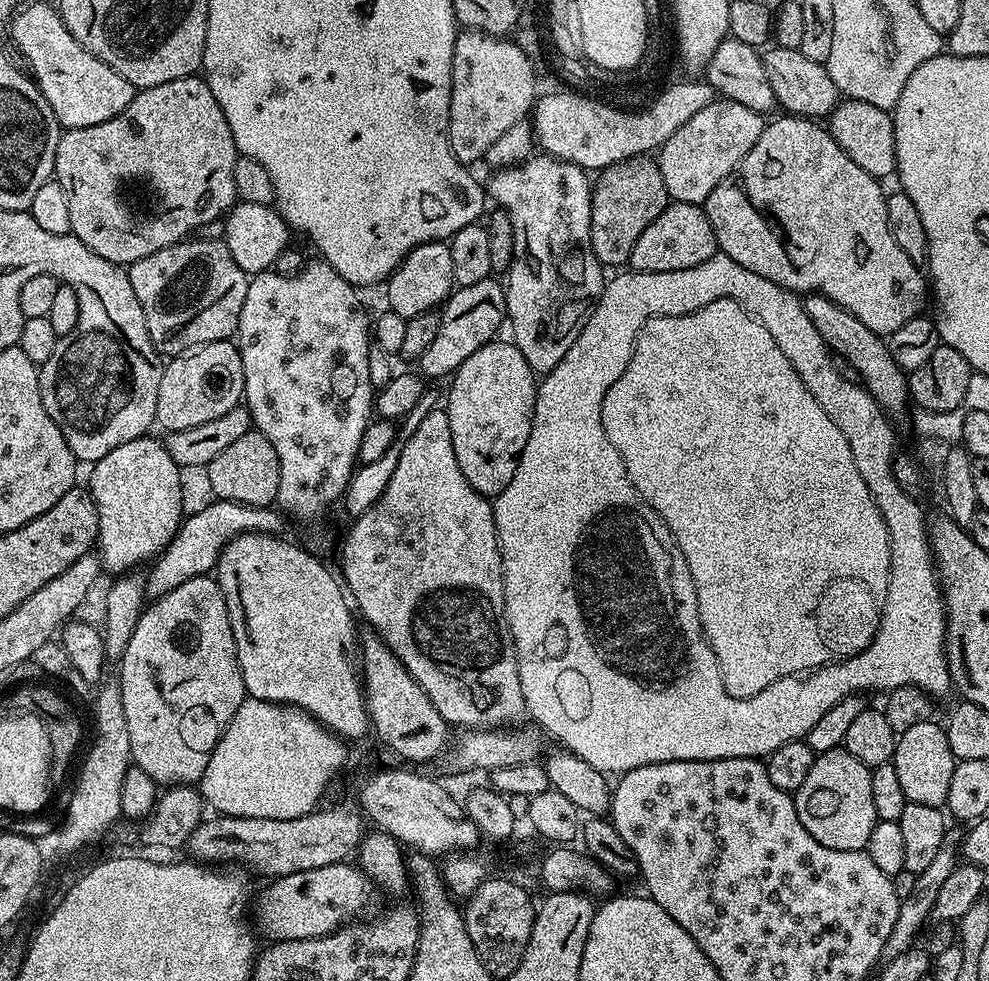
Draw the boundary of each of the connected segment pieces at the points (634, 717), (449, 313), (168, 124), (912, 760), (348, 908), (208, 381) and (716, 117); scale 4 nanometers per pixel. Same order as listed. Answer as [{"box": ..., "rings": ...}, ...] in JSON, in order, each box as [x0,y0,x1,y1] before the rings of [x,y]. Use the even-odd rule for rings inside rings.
[{"box":[492,254,954,774],"rings":[[[723,254],[712,256],[706,262],[698,266],[690,266],[690,270],[666,270],[658,274],[649,272],[634,272],[631,270],[620,270],[616,277],[609,279],[604,285],[602,294],[596,302],[595,308],[589,314],[584,329],[574,338],[574,346],[566,350],[562,362],[554,366],[554,370],[543,373],[536,390],[536,405],[534,406],[534,418],[530,426],[530,438],[526,438],[526,450],[522,450],[518,470],[514,470],[514,478],[510,478],[510,486],[502,490],[495,497],[492,513],[496,519],[496,537],[500,543],[500,557],[502,558],[502,570],[504,571],[504,609],[508,620],[508,629],[512,635],[512,643],[516,646],[516,657],[518,658],[518,678],[522,682],[522,698],[524,699],[525,713],[533,716],[535,723],[545,733],[548,732],[557,740],[557,745],[563,746],[567,751],[582,758],[594,770],[605,774],[623,774],[634,770],[638,766],[647,764],[661,764],[662,762],[674,762],[675,760],[725,760],[726,758],[766,758],[778,746],[786,746],[791,740],[802,740],[807,737],[808,731],[830,710],[830,706],[838,706],[842,698],[853,694],[869,694],[868,692],[887,693],[894,688],[922,688],[929,697],[944,696],[953,691],[954,685],[950,678],[948,669],[948,656],[944,653],[944,632],[948,629],[948,615],[944,608],[944,593],[940,591],[936,565],[932,558],[932,546],[928,539],[928,528],[926,520],[924,524],[924,512],[916,505],[913,497],[907,496],[898,486],[898,482],[892,473],[892,462],[897,455],[896,432],[892,424],[887,420],[885,409],[878,406],[878,402],[863,388],[856,380],[848,380],[836,368],[836,360],[833,353],[828,351],[824,344],[822,334],[814,326],[810,318],[806,318],[806,310],[802,307],[802,300],[797,293],[788,288],[778,286],[778,282],[770,282],[770,278],[762,278],[762,274],[754,274],[754,270],[746,270],[746,266],[738,266],[734,258]],[[715,300],[733,300],[738,302],[751,314],[766,330],[770,330],[774,342],[778,342],[782,354],[790,358],[790,366],[802,378],[806,390],[818,398],[818,406],[830,414],[830,418],[846,434],[846,442],[850,442],[850,454],[854,454],[854,466],[862,474],[862,478],[868,483],[870,494],[876,500],[876,505],[884,513],[884,521],[888,523],[888,542],[892,546],[892,565],[888,575],[888,593],[884,603],[884,613],[880,615],[880,625],[876,631],[876,637],[862,649],[858,655],[849,656],[839,662],[825,664],[819,670],[813,670],[804,675],[787,676],[762,690],[762,694],[754,694],[748,700],[734,698],[722,686],[722,678],[718,670],[718,660],[714,658],[714,650],[708,645],[708,639],[704,637],[702,622],[698,614],[698,594],[694,586],[694,578],[690,574],[690,566],[686,566],[686,558],[682,550],[672,537],[672,532],[664,525],[664,519],[654,511],[651,506],[643,500],[630,478],[626,474],[626,466],[610,446],[610,438],[606,438],[606,430],[602,430],[602,398],[606,398],[606,390],[622,378],[622,370],[632,357],[632,351],[636,345],[636,336],[642,330],[642,326],[650,318],[655,316],[681,316],[690,314],[702,306],[710,306]]]},{"box":[418,278,508,377],"rings":[[[489,278],[482,282],[474,282],[474,286],[457,287],[452,295],[444,301],[440,312],[438,335],[434,342],[426,346],[426,350],[418,357],[419,371],[425,377],[451,377],[482,346],[491,344],[497,339],[500,327],[505,327],[508,307],[506,306],[505,285],[496,278]]]},{"box":[54,75,238,266],"rings":[[[199,75],[162,82],[162,86],[141,88],[128,103],[126,115],[121,114],[98,126],[70,128],[61,135],[56,151],[54,178],[66,190],[70,209],[71,235],[79,238],[98,258],[127,266],[154,254],[171,244],[187,240],[199,228],[212,224],[236,204],[234,162],[238,153],[230,122],[218,106],[218,98],[210,94],[210,86]],[[135,180],[144,180],[150,195],[160,207],[161,220],[135,220],[128,216],[132,204],[124,197],[124,188]]]},{"box":[892,719,956,809],"rings":[[[931,719],[910,726],[910,730],[899,733],[896,749],[892,755],[894,770],[898,770],[898,778],[902,791],[909,804],[918,806],[934,806],[943,809],[950,794],[950,778],[954,775],[956,756],[950,750],[950,742],[946,738],[943,727]]]},{"box":[256,862,373,941],"rings":[[[343,862],[322,866],[320,869],[302,870],[300,873],[286,874],[271,881],[272,884],[260,896],[256,904],[256,924],[261,937],[269,936],[269,941],[313,940],[319,936],[330,936],[337,928],[347,925],[352,916],[372,896],[373,881],[364,875],[355,863]]]},{"box":[155,339,244,433],"rings":[[[231,339],[208,340],[201,348],[196,348],[185,356],[176,356],[169,364],[167,361],[163,365],[158,386],[155,423],[161,424],[165,433],[190,430],[190,426],[202,426],[202,422],[214,422],[214,418],[222,418],[226,410],[238,407],[243,398],[244,371],[239,347]]]},{"box":[658,98,766,205],"rings":[[[717,98],[710,101],[682,130],[674,130],[668,141],[658,149],[662,182],[675,202],[703,205],[708,195],[727,176],[735,172],[744,156],[758,142],[766,120],[761,113],[742,106],[742,102]]]}]

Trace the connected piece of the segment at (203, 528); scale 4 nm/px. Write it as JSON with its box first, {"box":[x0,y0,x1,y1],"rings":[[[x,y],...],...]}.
{"box":[145,499,285,597],"rings":[[[213,499],[211,503],[205,508],[198,509],[193,516],[192,513],[185,515],[180,521],[180,528],[176,531],[175,538],[166,545],[159,556],[155,557],[153,564],[156,565],[146,572],[145,597],[164,596],[170,590],[174,590],[174,586],[182,586],[182,582],[190,582],[190,578],[209,575],[215,569],[222,550],[241,532],[283,533],[285,517],[275,507],[259,508],[217,499]]]}

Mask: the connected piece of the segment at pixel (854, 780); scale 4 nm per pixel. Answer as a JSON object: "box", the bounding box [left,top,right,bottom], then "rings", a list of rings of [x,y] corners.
{"box":[794,746,877,852],"rings":[[[843,746],[819,753],[814,766],[810,766],[810,774],[806,774],[806,782],[802,782],[802,786],[794,794],[796,817],[815,840],[822,842],[822,846],[830,850],[859,852],[867,849],[870,830],[874,830],[877,822],[874,798],[870,791],[871,777],[872,769],[858,762],[858,758],[854,758],[854,754],[850,754]]]}

